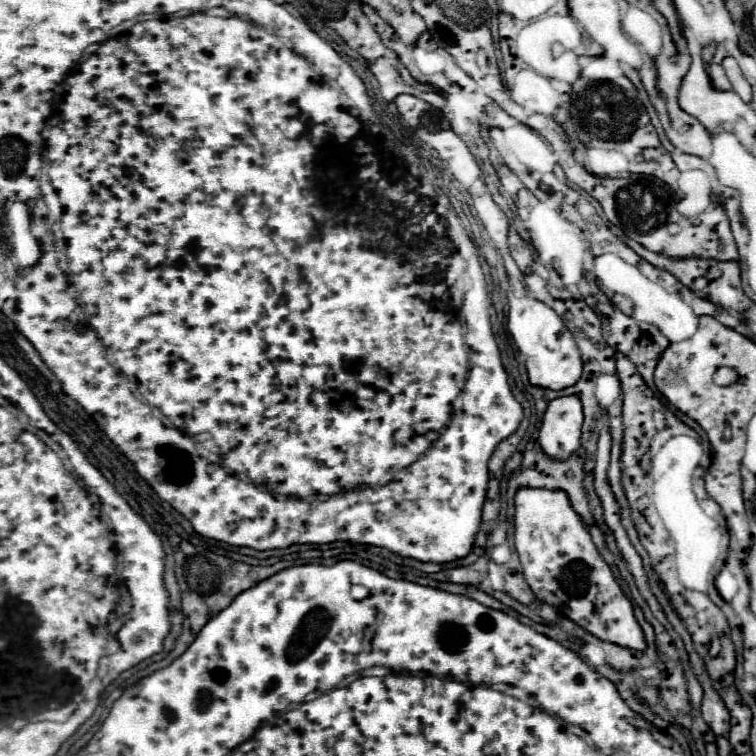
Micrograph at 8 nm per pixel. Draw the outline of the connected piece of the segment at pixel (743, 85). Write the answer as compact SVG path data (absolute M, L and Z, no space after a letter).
M727 57L727 59L723 61L723 69L725 69L725 73L727 73L729 81L731 81L733 91L735 91L745 103L749 103L749 101L751 101L751 85L747 83L745 75L741 73L737 61L735 61L733 57Z

